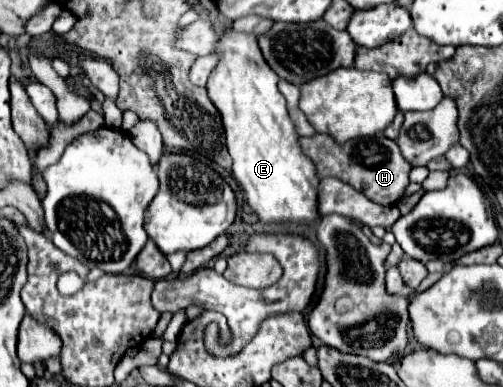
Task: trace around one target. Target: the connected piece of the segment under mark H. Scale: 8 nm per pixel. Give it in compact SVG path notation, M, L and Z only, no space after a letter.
M318 133L314 137L302 137L300 145L302 151L314 161L320 177L340 177L344 183L352 185L378 205L396 205L404 197L406 187L410 185L408 175L412 171L412 165L402 157L396 141L390 141L388 137L384 137L384 133L352 139L342 145L338 145L330 135Z

